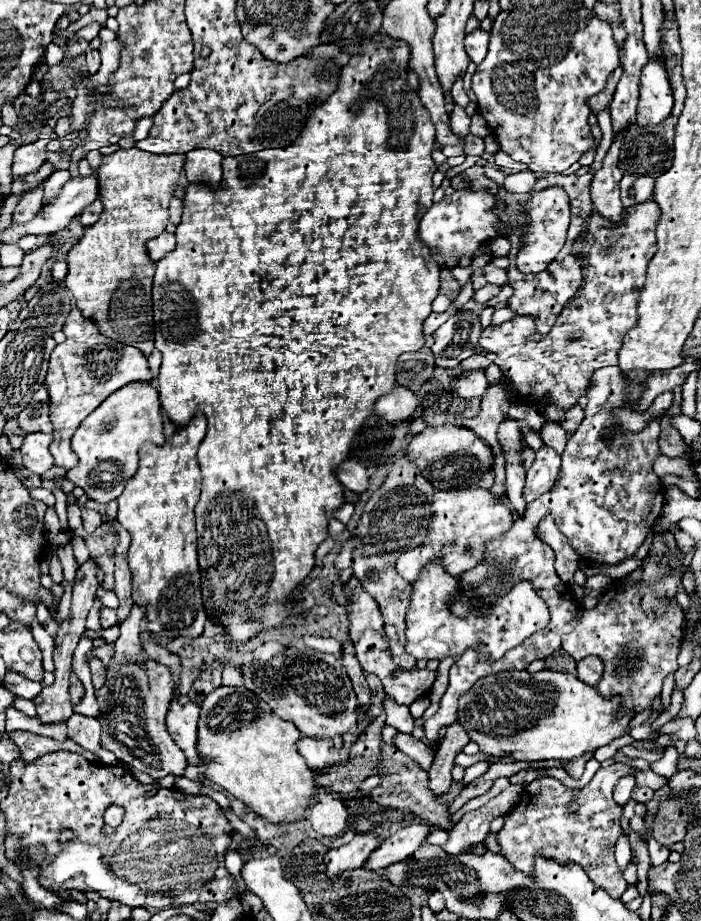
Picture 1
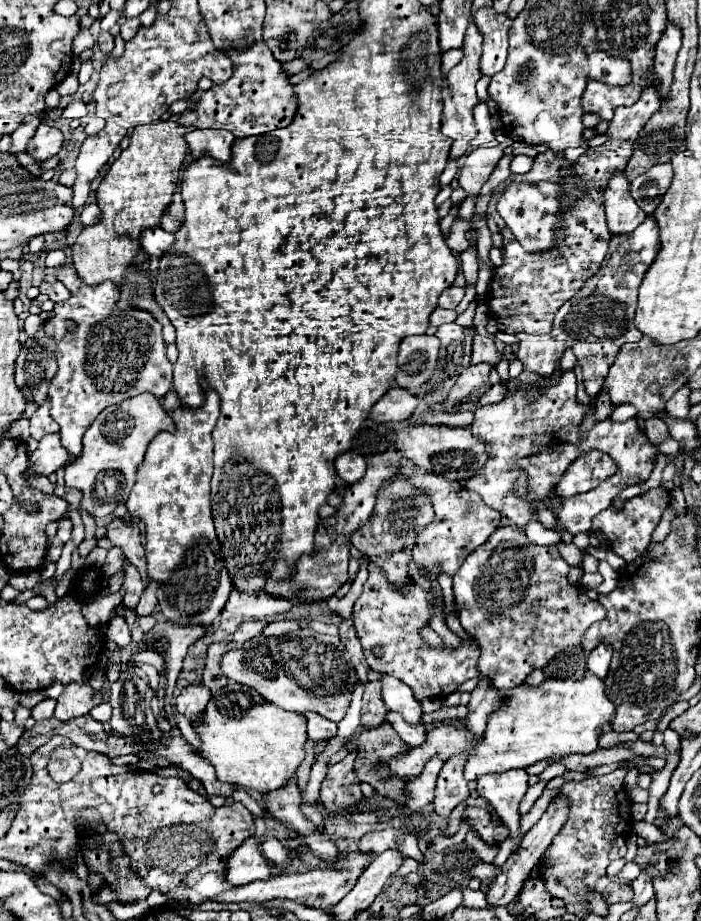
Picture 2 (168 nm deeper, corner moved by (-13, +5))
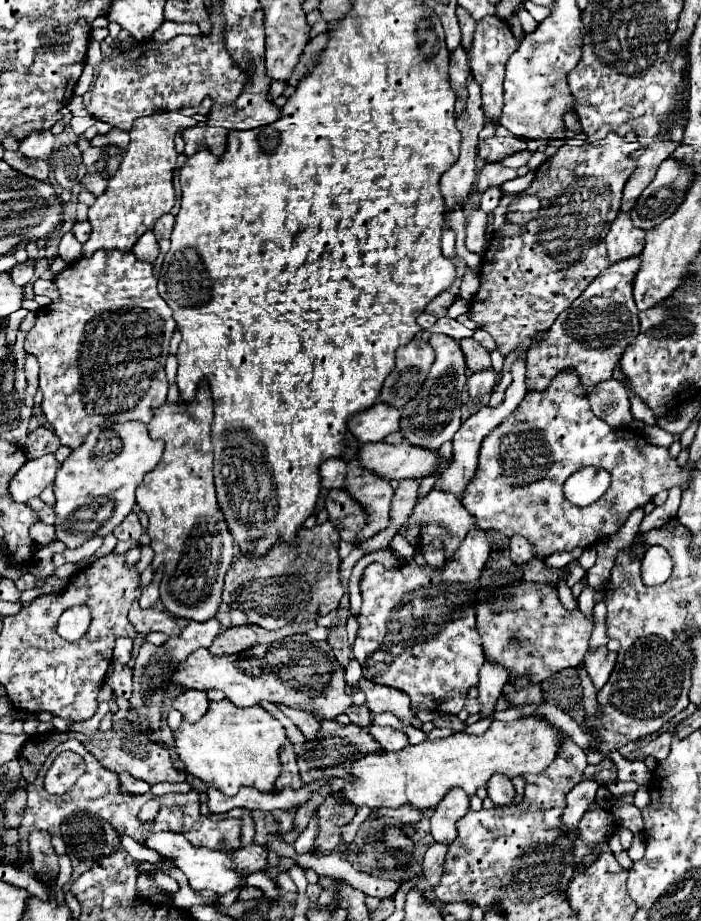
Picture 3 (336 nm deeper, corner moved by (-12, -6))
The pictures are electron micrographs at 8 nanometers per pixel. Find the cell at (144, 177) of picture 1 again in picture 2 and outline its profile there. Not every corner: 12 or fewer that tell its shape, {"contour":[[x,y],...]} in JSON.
{"contour":[[177,120],[139,124],[97,188],[101,220],[71,258],[87,284],[151,310],[153,270],[131,266],[159,226],[187,154]]}

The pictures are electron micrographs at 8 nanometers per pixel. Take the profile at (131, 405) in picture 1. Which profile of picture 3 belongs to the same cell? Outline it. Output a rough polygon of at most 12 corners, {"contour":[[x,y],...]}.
{"contour":[[94,427],[54,481],[56,539],[76,549],[132,511],[164,441]]}

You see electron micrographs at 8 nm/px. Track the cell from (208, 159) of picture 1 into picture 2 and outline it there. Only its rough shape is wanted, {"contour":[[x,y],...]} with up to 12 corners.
{"contour":[[189,130],[193,158],[231,160],[235,136],[225,130]]}

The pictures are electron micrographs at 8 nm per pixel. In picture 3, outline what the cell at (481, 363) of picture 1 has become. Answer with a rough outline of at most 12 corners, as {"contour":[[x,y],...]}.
{"contour":[[474,339],[460,343],[466,367],[484,371],[490,365],[490,353]]}

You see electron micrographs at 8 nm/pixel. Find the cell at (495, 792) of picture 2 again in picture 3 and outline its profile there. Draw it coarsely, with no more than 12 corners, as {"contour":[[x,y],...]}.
{"contour":[[494,775],[486,789],[494,805],[512,805],[514,785]]}

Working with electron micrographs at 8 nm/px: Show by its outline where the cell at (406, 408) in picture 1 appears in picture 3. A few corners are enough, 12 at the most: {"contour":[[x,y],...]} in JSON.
{"contour":[[378,401],[350,417],[362,443],[400,431],[400,409]]}

